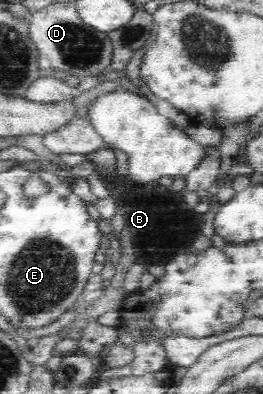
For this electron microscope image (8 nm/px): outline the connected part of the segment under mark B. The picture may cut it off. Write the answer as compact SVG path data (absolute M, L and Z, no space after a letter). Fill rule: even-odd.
M94 165L94 174L98 175L106 186L109 196L114 199L115 214L109 220L113 230L118 232L116 239L120 243L120 257L114 264L115 274L110 279L111 284L105 287L105 293L99 300L92 301L84 310L84 314L76 314L74 321L58 331L56 334L66 338L71 332L83 330L88 320L97 319L98 316L108 311L120 311L125 297L123 281L130 266L134 263L148 268L151 264L166 265L179 254L196 256L200 252L206 252L208 248L214 248L218 252L224 252L229 248L229 244L223 248L217 248L212 245L211 239L202 234L201 226L204 222L204 214L189 210L184 197L179 192L174 192L162 186L157 180L151 183L138 184L130 176L122 177L118 169L114 168L111 176L102 174L102 170ZM153 189L155 194L153 196Z

